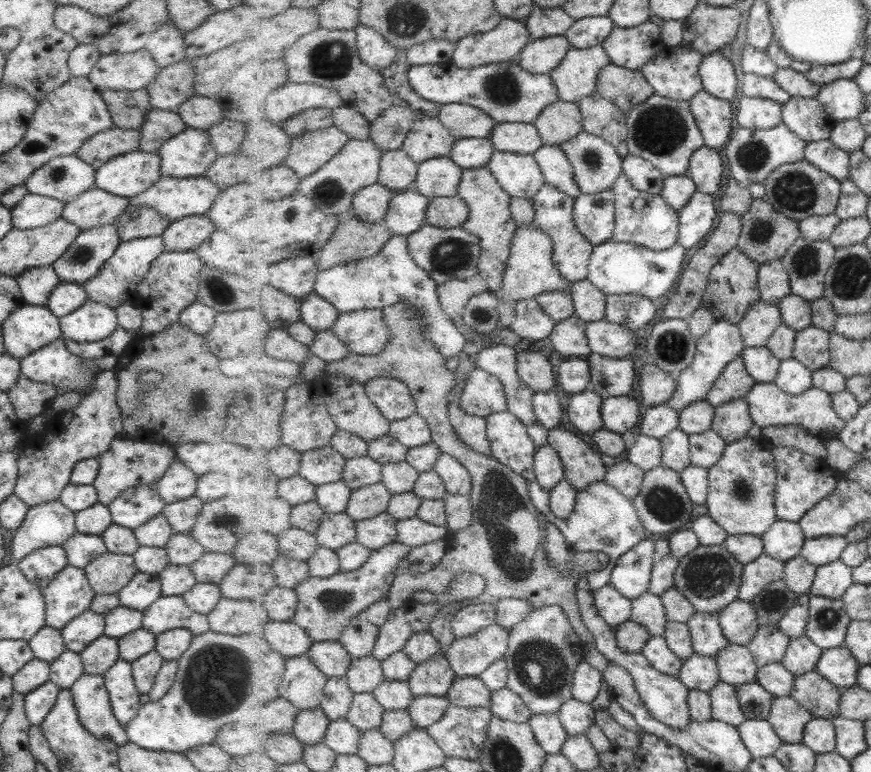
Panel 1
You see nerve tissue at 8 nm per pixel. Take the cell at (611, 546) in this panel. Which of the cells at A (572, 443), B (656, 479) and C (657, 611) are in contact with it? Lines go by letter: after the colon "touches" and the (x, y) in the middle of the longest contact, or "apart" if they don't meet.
A: touches (590, 483)
B: touches (639, 515)
C: apart

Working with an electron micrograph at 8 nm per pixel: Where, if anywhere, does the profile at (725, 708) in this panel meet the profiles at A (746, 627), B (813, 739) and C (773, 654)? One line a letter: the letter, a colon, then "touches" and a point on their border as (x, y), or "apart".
A: apart
B: apart
C: apart

